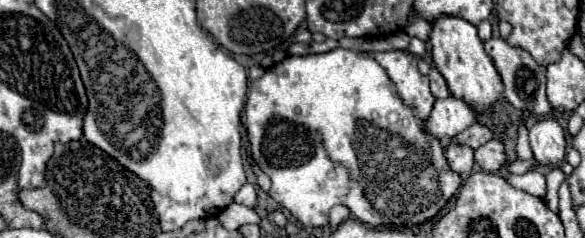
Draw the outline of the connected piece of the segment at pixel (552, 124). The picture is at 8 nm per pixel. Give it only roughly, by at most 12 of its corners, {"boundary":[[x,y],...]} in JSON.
{"boundary":[[556,118],[530,128],[530,148],[544,166],[566,156],[566,136]]}

